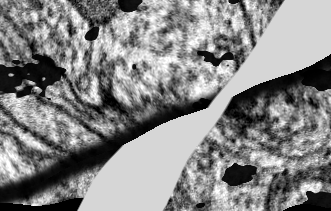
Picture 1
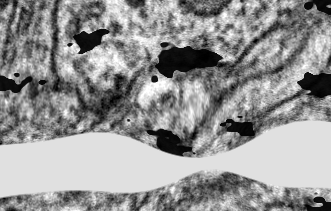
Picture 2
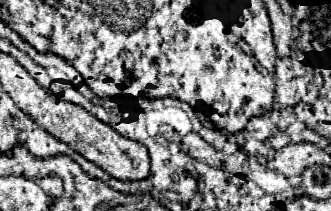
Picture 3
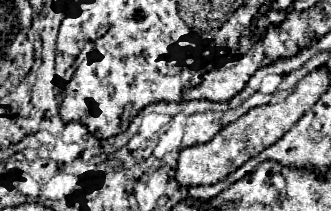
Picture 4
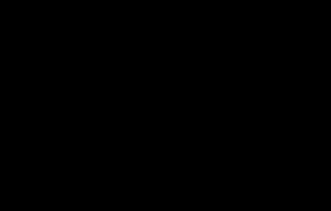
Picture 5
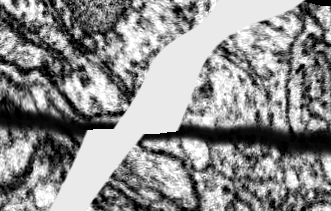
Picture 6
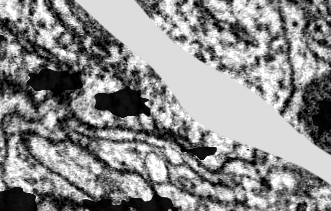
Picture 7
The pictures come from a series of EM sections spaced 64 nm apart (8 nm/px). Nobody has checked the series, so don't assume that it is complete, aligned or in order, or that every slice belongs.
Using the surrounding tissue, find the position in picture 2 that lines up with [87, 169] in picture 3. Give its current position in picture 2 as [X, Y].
[244, 184]

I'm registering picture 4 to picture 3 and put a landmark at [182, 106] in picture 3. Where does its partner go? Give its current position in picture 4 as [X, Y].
[148, 106]

